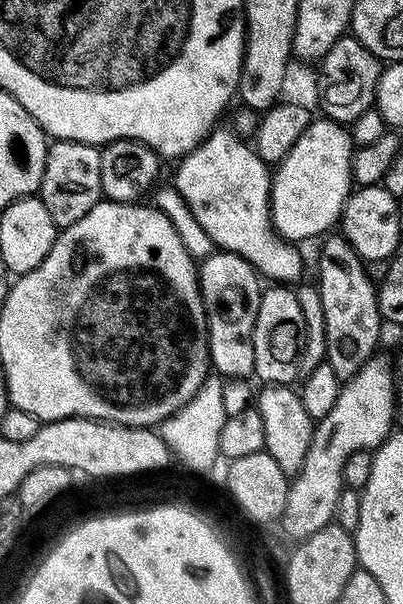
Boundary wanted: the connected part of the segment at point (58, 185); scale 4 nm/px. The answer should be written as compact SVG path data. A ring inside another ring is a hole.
M63 139L48 144L39 197L43 205L47 205L47 213L51 213L58 228L70 227L72 223L91 213L95 204L102 202L100 155L100 150L94 144L76 143L74 139Z

